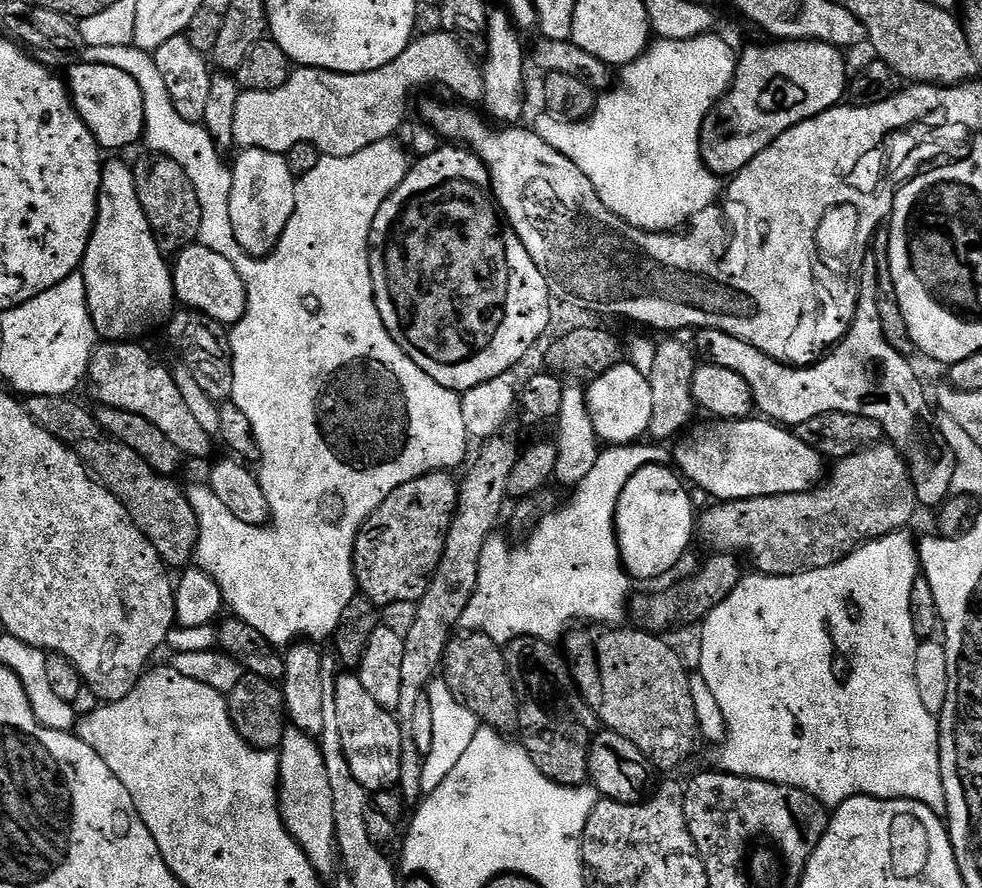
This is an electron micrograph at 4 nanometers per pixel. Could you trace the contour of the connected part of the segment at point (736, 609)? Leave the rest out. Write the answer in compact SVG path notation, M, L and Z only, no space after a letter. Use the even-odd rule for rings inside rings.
M893 534L883 536L877 540L871 540L868 544L856 548L846 557L840 560L834 566L826 566L818 570L810 570L802 574L794 574L793 576L761 576L759 574L745 575L738 582L738 586L734 586L734 594L730 594L730 598L726 598L726 602L722 602L722 606L718 606L713 612L708 613L702 621L704 629L700 632L700 668L698 674L706 682L706 686L710 686L710 690L714 694L714 698L718 698L718 704L722 706L722 714L728 723L728 739L726 743L719 749L720 764L719 767L725 772L734 774L735 776L748 776L752 780L765 780L766 782L774 782L775 784L785 784L791 788L797 788L803 792L808 792L815 800L819 800L823 807L829 810L835 808L842 802L846 802L855 796L873 796L879 800L917 800L926 805L927 808L941 809L944 803L944 787L942 786L942 774L940 773L940 722L939 719L930 710L926 710L926 706L922 706L922 698L918 694L918 682L914 674L914 658L916 657L916 646L918 637L914 630L914 618L910 618L910 590L914 590L914 582L918 575L918 566L914 561L914 553L917 551L918 544L914 539L904 536L908 534Z

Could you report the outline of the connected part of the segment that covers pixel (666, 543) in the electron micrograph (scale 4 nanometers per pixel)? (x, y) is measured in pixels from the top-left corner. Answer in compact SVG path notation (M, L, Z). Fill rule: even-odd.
M650 462L638 474L626 482L616 503L616 541L620 547L620 560L629 577L652 580L664 576L684 556L688 543L694 540L694 516L692 520L692 500L688 497L685 481L671 467L663 468L660 462Z

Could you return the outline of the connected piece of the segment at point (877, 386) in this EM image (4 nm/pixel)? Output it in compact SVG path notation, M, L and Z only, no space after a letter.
M870 254L864 257L860 268L856 316L852 319L852 325L839 344L814 364L782 364L762 354L762 350L742 342L742 338L734 338L722 330L701 328L695 336L695 347L700 347L711 363L726 366L726 370L734 370L734 374L742 374L742 378L746 378L755 411L761 417L781 426L810 422L810 418L818 418L818 414L831 412L876 420L884 429L885 437L899 452L904 453L916 487L916 502L921 509L939 509L952 495L956 465L954 454L943 442L932 444L933 433L923 428L923 412L928 408L924 388L915 370L908 365L911 364L909 357L898 354L898 350L886 342L886 334L882 334L882 322L878 318L876 259Z

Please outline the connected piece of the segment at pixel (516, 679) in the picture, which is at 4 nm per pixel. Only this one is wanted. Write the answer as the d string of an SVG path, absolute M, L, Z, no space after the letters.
M519 636L504 648L504 657L520 700L519 739L534 766L555 784L565 784L567 788L583 785L588 780L588 752L598 721L572 680L572 669L561 649L546 640Z

